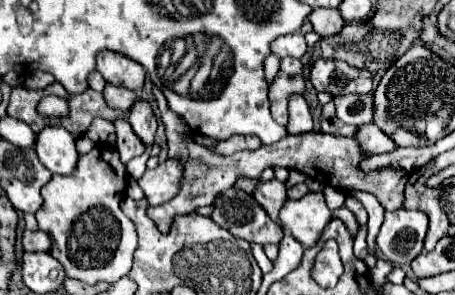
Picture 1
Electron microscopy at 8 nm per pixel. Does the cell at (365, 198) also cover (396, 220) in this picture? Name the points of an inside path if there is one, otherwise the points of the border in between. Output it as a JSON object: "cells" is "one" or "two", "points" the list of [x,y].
{"cells":"two","points":[[381,256],[376,245],[376,235],[380,231],[382,221],[384,221],[386,210]]}

